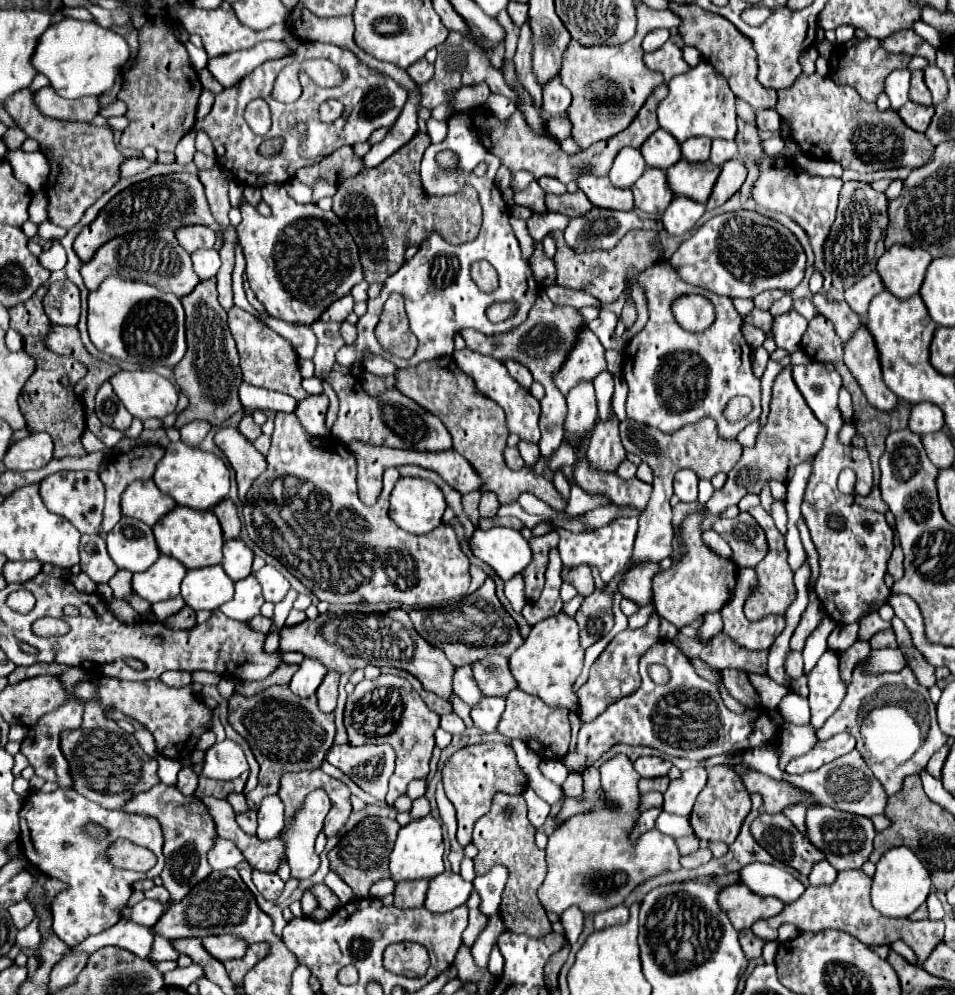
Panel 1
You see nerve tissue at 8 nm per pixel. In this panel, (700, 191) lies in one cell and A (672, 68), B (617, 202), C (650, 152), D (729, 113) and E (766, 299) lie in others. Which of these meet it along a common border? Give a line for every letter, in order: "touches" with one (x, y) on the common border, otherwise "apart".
A: apart
B: apart
C: touches (673, 164)
D: apart
E: apart

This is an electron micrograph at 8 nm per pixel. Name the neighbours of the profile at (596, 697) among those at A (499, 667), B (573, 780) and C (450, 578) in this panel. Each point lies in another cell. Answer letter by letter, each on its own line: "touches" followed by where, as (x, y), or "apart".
A: apart
B: apart
C: apart

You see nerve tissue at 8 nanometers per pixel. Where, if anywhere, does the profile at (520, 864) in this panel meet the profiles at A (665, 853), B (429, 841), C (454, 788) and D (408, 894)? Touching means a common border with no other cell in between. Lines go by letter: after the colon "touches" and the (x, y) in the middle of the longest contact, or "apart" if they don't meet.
A: touches (541, 884)
B: apart
C: touches (489, 809)
D: apart

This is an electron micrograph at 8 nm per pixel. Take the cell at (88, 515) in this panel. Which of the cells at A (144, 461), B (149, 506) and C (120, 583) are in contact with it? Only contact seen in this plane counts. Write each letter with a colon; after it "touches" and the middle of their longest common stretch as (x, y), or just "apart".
A: touches (104, 502)
B: apart
C: apart

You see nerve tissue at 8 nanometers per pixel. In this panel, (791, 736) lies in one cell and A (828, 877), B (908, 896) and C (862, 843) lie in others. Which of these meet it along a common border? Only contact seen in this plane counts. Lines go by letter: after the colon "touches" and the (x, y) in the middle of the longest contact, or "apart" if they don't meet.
A: apart
B: apart
C: apart

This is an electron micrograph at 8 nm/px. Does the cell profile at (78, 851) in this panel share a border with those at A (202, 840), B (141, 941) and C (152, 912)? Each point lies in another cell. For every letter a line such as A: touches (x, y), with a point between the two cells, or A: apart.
A: touches (161, 829)
B: touches (93, 934)
C: touches (119, 910)

